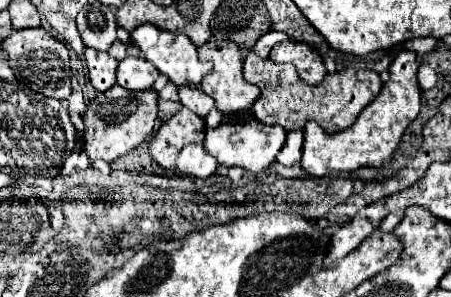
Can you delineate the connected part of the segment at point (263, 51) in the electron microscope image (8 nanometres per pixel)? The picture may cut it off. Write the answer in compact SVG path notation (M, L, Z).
M271 31L271 33L265 33L257 43L255 43L255 47L251 49L255 55L259 55L259 57L269 57L269 51L271 51L271 47L275 45L275 43L279 43L279 41L283 41L283 39L289 39L289 35L287 33L279 33L279 31Z

